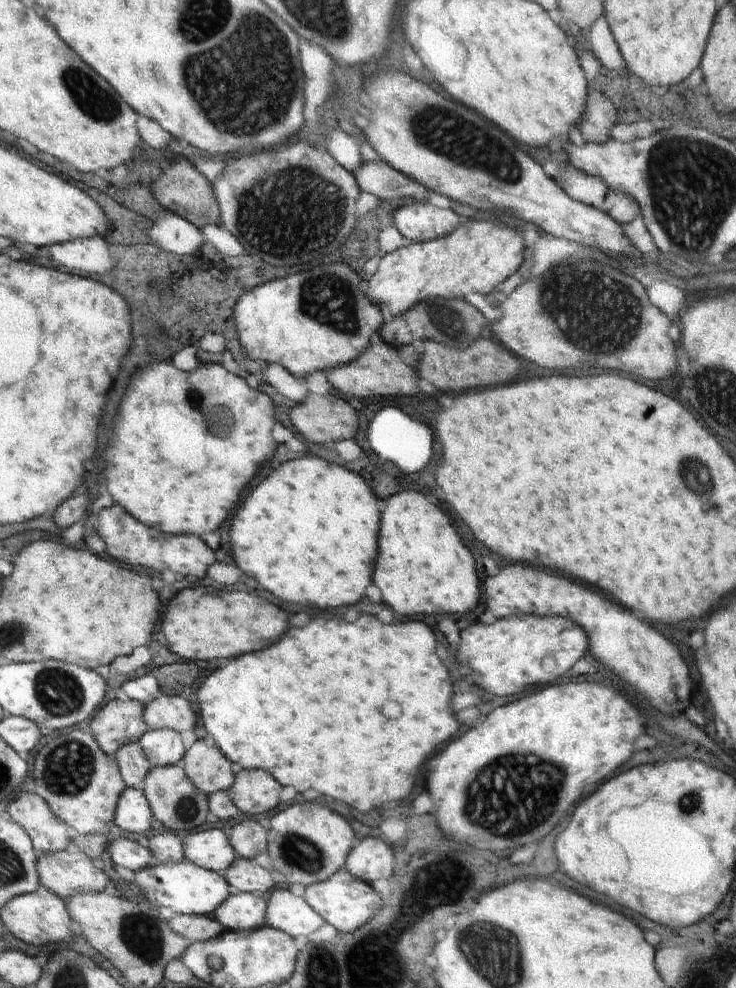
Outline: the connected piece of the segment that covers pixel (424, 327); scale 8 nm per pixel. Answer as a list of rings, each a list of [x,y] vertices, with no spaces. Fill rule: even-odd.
[[[426,298],[424,302],[418,302],[410,308],[406,314],[395,316],[392,322],[384,321],[376,337],[396,348],[412,344],[420,346],[424,340],[434,340],[450,348],[466,350],[472,342],[482,338],[481,332],[487,326],[486,318],[464,299]]]

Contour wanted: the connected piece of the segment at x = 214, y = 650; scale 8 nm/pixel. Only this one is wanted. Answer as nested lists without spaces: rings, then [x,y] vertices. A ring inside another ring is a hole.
[[[200,588],[182,590],[170,602],[170,616],[166,608],[162,624],[162,632],[166,636],[166,642],[170,642],[172,652],[176,652],[186,660],[204,660],[204,662],[220,658],[230,660],[248,652],[264,650],[266,644],[278,642],[278,638],[286,632],[286,628],[288,628],[288,614],[260,596],[252,596],[248,592],[226,592],[226,590],[220,592],[212,590],[200,594]]]

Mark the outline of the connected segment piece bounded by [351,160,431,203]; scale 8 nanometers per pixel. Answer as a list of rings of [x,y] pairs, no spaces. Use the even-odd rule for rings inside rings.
[[[363,161],[358,170],[351,172],[362,194],[378,196],[381,200],[410,196],[428,203],[431,192],[422,184],[392,168],[386,161]]]

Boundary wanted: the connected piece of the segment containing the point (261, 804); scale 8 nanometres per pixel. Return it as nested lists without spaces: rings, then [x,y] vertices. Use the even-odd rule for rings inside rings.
[[[260,769],[238,772],[234,784],[226,791],[226,796],[244,814],[270,812],[280,803],[283,786],[273,777]]]

